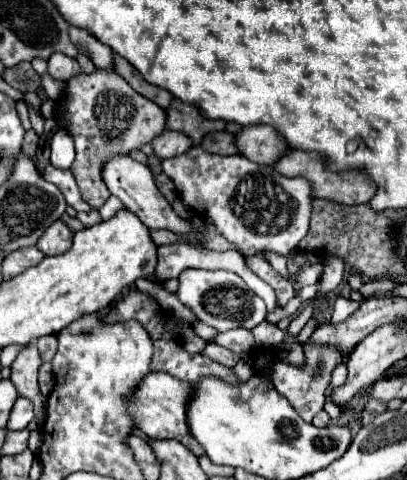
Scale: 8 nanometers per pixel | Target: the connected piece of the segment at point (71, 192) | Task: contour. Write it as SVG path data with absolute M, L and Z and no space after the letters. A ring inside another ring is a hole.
M48 162L46 168L44 168L44 178L46 178L48 182L56 184L56 186L62 190L64 198L66 198L68 202L72 202L72 208L74 208L76 212L88 212L88 210L90 210L90 206L82 200L80 190L78 190L76 180L74 180L74 176L72 176L70 170L54 168L54 166Z

